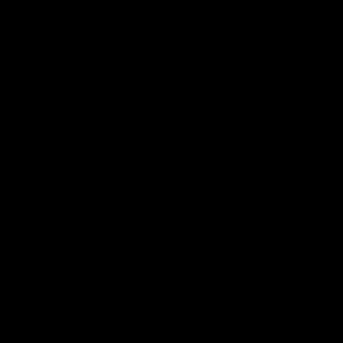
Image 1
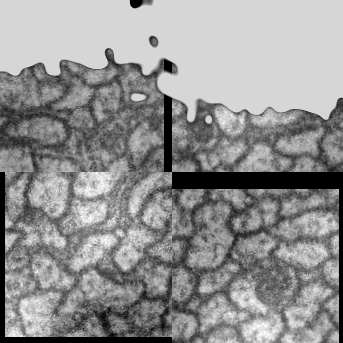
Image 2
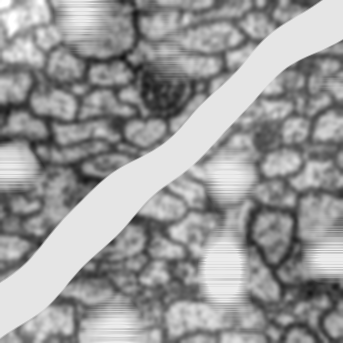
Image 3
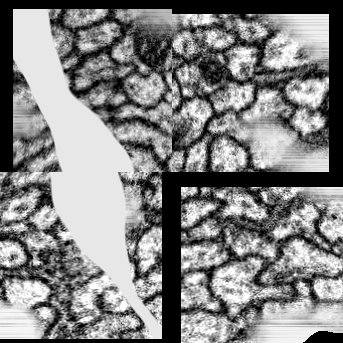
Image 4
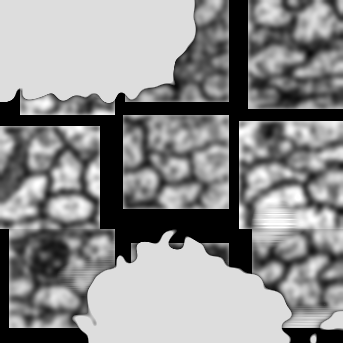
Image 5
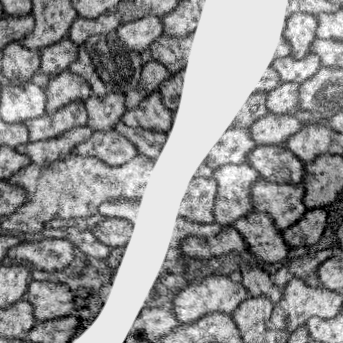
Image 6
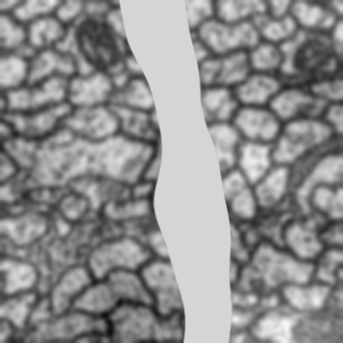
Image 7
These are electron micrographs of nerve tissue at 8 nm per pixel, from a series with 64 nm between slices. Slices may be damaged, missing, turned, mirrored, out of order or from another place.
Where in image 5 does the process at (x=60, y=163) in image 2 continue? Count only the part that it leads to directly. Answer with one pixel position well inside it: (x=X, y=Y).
(x=269, y=11)

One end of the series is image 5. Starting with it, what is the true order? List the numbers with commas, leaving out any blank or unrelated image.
5, 7, 6, 3, 4, 2

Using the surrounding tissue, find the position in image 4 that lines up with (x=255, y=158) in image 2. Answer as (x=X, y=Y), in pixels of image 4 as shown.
(x=260, y=103)

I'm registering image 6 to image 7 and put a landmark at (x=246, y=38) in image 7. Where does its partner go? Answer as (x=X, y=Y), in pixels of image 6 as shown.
(x=265, y=84)

